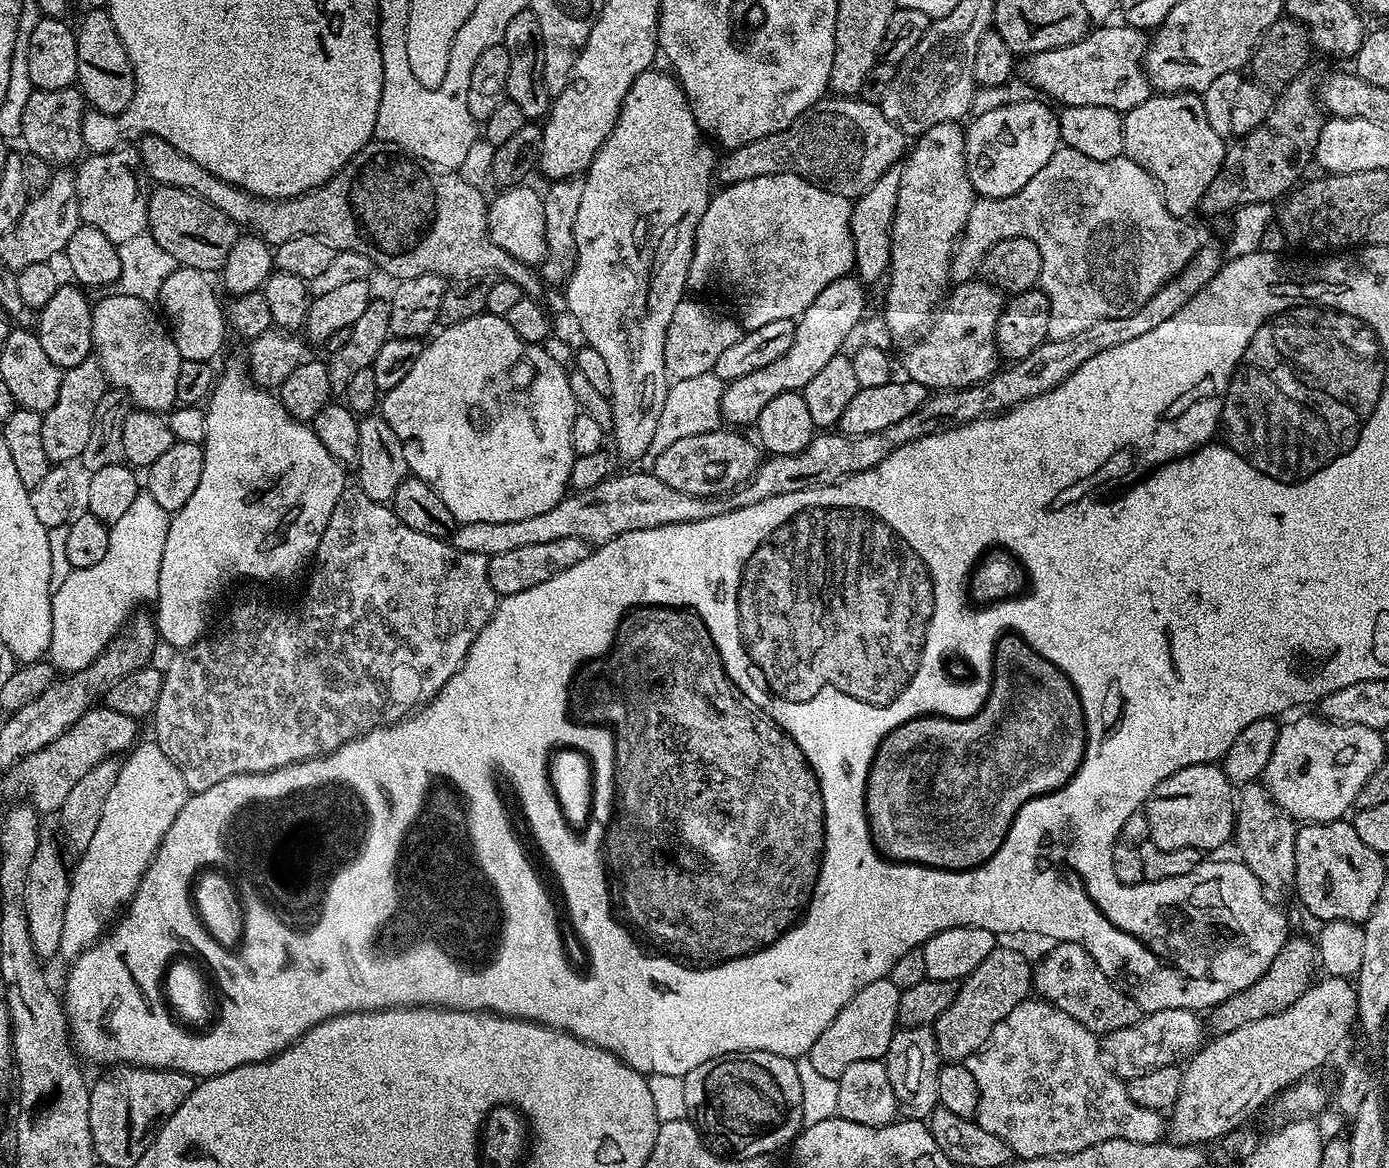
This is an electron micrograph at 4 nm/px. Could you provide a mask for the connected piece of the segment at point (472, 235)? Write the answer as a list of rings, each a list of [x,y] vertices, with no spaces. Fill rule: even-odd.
[[[444,170],[444,184],[440,184],[440,216],[436,216],[436,228],[432,228],[432,236],[428,236],[428,240],[424,240],[424,244],[420,244],[420,248],[416,248],[412,256],[404,256],[404,260],[388,260],[388,264],[384,264],[379,271],[396,276],[397,281],[409,280],[422,274],[463,278],[496,272],[492,274],[514,282],[524,291],[525,297],[539,297],[540,288],[542,289],[541,277],[529,265],[496,246],[488,236],[489,205],[482,192],[455,171]]]

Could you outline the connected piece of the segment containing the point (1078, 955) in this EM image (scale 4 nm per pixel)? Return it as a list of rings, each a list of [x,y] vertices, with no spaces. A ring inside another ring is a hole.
[[[1074,942],[1053,943],[1045,955],[1035,961],[1032,987],[1039,999],[1047,1000],[1062,1010],[1062,1014],[1070,1014],[1074,1022],[1082,1022],[1082,1026],[1097,1034],[1134,1026],[1142,1015],[1142,1009],[1134,997],[1129,996],[1121,985],[1107,976],[1081,944]]]

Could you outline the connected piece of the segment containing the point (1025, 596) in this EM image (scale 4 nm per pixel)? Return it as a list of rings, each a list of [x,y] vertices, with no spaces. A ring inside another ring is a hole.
[[[988,540],[988,544],[972,556],[972,564],[964,568],[964,580],[960,580],[960,597],[964,600],[965,610],[972,612],[972,616],[992,612],[992,608],[1004,608],[1004,604],[1032,600],[1032,596],[1036,596],[1036,576],[1032,576],[1028,560],[1024,560],[1012,544],[1004,544],[1004,540]]]

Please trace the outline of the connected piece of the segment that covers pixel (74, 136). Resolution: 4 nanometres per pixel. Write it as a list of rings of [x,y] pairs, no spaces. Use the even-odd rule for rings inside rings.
[[[79,87],[63,88],[62,90],[42,90],[37,88],[26,101],[26,111],[22,113],[22,134],[20,140],[28,147],[33,156],[42,158],[53,166],[68,166],[68,163],[79,161],[85,151],[82,122],[86,115],[86,101]]]

